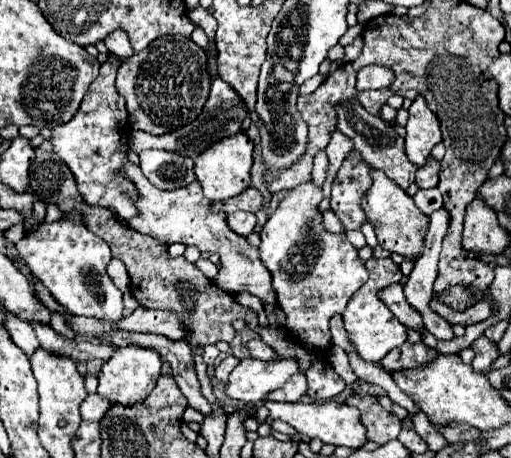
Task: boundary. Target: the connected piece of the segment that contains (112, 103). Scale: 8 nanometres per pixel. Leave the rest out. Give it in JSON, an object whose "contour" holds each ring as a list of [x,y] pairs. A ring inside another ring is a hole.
{"contour":[[[110,54],[108,62],[100,66],[98,78],[88,88],[86,96],[74,118],[66,124],[60,124],[52,130],[52,146],[60,160],[72,170],[76,178],[78,192],[82,194],[84,202],[114,208],[120,218],[132,218],[138,210],[134,210],[134,186],[122,178],[122,166],[128,162],[128,134],[130,122],[126,114],[124,98],[116,92],[114,80],[116,70],[120,66],[120,58]]]}

